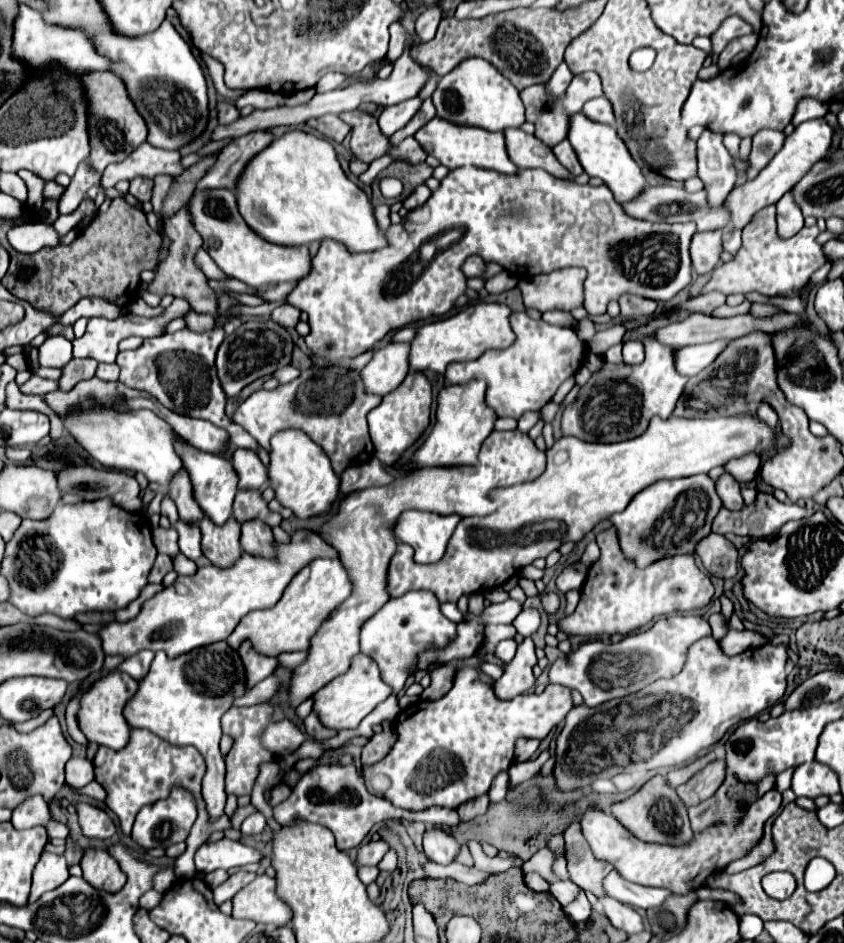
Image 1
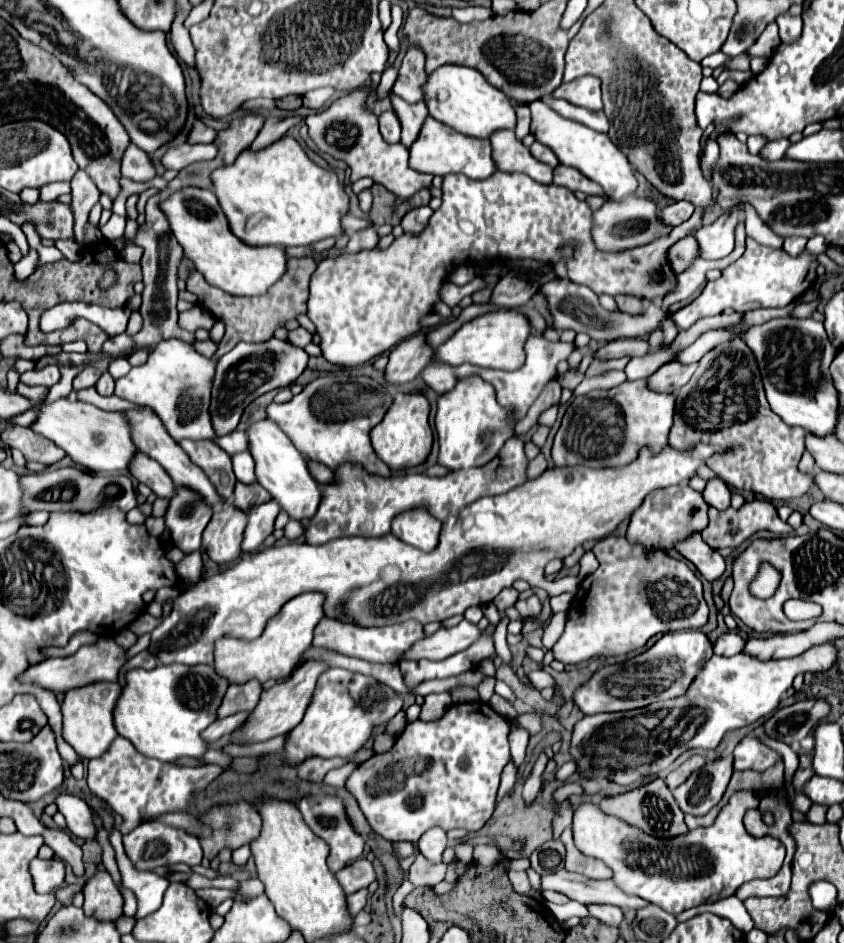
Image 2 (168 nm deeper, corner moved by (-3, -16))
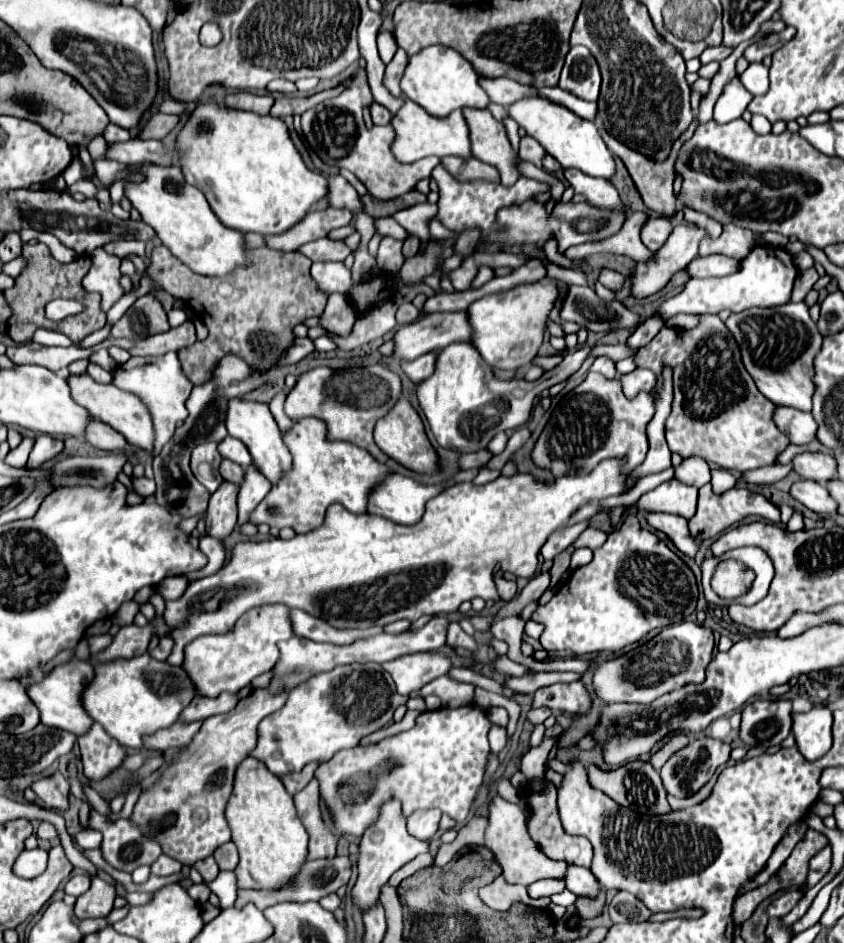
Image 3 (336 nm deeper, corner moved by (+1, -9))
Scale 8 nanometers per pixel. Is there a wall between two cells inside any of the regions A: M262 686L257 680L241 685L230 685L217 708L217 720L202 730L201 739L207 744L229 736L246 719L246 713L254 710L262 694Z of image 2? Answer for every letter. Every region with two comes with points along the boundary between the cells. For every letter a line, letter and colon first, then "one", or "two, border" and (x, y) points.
A: two, border (246, 712), (232, 713), (218, 719)

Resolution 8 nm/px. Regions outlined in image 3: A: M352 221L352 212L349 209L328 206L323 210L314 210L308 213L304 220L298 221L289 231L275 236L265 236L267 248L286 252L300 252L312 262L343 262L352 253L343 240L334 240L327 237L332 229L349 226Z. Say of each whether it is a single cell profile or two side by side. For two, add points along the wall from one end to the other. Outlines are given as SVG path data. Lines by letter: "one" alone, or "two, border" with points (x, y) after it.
A: two, border (326, 237), (322, 236), (305, 242), (296, 251)

